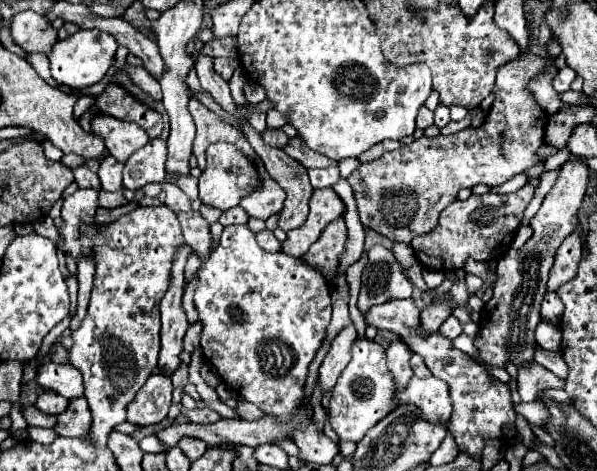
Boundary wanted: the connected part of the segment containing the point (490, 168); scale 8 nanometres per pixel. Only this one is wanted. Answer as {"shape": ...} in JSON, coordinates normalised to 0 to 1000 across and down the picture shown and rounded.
{"shape":[[[873,113],[859,134],[849,134],[832,151],[826,189],[832,210],[806,270],[786,270],[752,291],[705,291],[621,346],[605,346],[581,380],[595,406],[605,478],[658,516],[685,520],[692,503],[712,499],[732,482],[735,452],[765,423],[772,401],[802,389],[829,397],[866,367],[910,346],[896,321],[913,308],[913,248],[920,244],[899,223],[883,180],[889,168],[910,159],[920,138],[920,125],[896,113]]]}

